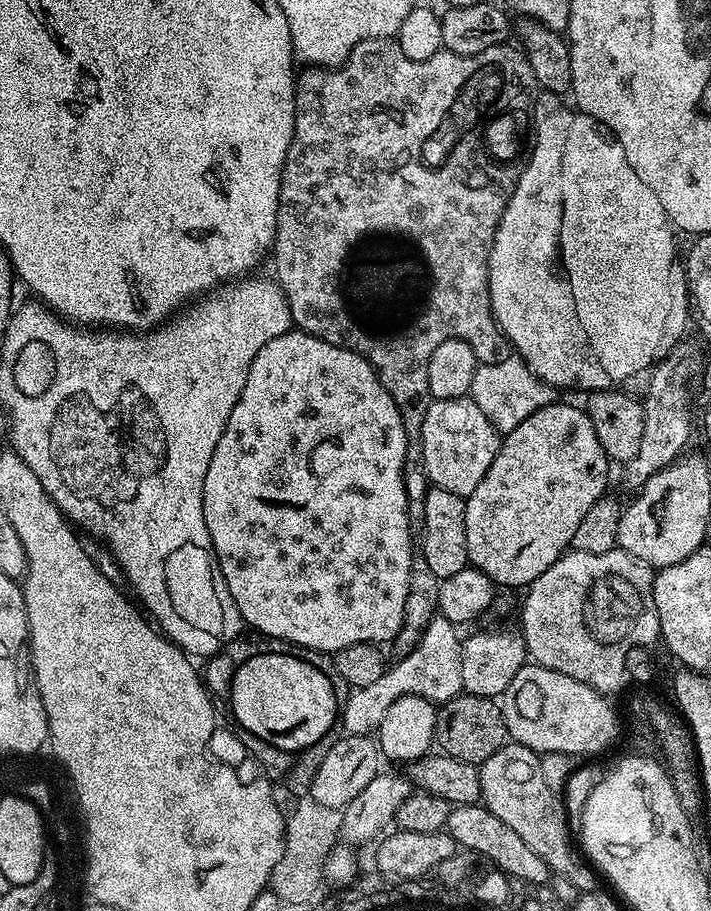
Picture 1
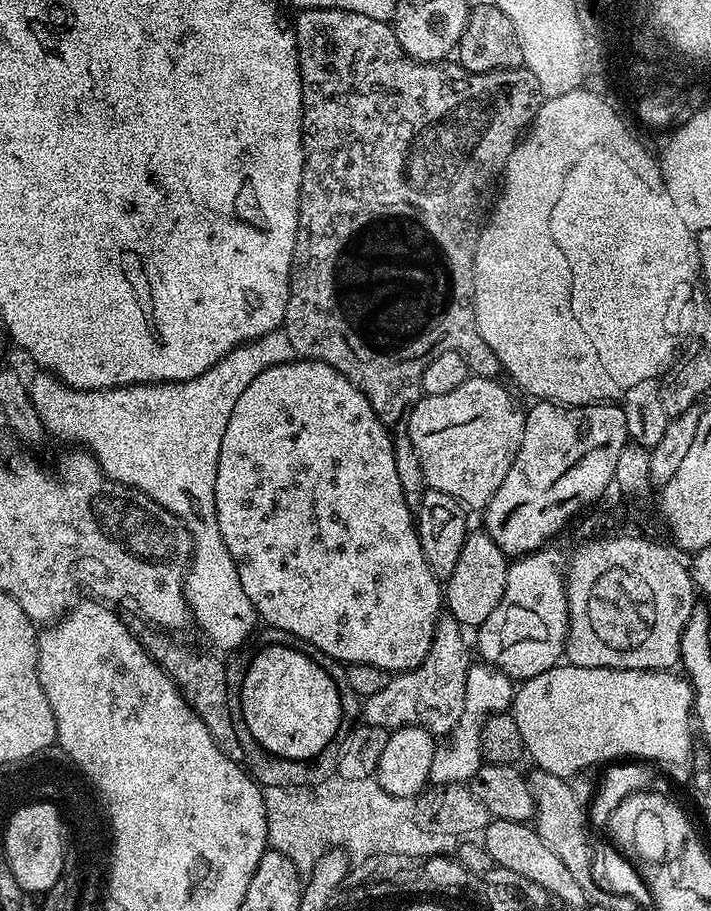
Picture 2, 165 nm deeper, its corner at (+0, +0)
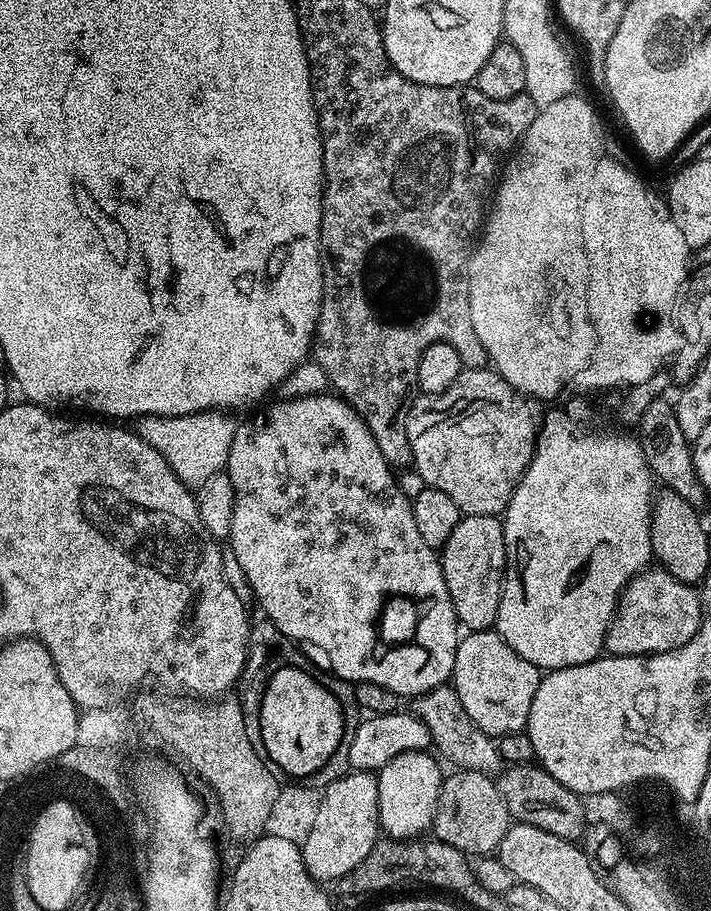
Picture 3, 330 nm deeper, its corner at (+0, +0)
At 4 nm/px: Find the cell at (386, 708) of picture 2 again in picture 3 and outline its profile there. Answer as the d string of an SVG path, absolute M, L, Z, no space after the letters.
M451 686L435 688L424 696L415 697L414 704L416 704L414 705L416 717L422 722L426 722L426 726L430 730L435 751L445 761L448 759L453 764L451 766L453 769L489 774L501 771L502 761L497 741L493 737L487 736L472 721L470 714L466 714L455 688Z

